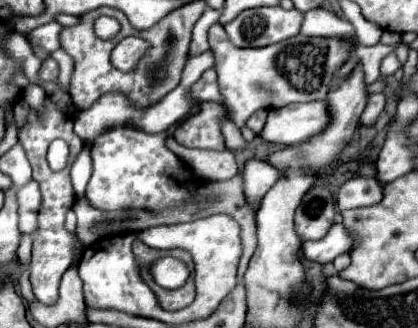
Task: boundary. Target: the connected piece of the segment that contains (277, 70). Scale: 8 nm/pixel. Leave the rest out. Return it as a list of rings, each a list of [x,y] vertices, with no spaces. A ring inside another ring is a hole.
[[[215,23],[209,31],[209,45],[215,53],[215,69],[219,75],[221,93],[227,105],[233,109],[231,121],[237,127],[245,125],[249,115],[263,107],[269,109],[283,107],[289,103],[325,101],[335,69],[343,65],[353,53],[353,47],[349,43],[343,43],[341,39],[305,35],[295,35],[287,41],[259,49],[237,49],[233,43],[229,43],[223,25],[219,23]]]

